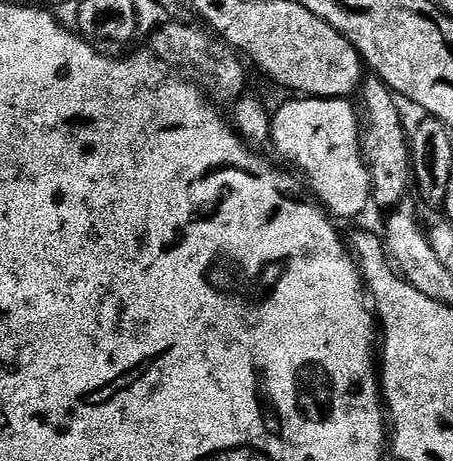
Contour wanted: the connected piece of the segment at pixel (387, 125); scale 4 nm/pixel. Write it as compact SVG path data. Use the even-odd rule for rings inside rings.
M372 75L364 78L359 89L360 108L363 110L364 129L361 134L361 156L369 169L369 178L373 180L371 201L376 205L397 207L411 189L411 162L409 160L409 137L407 129L401 126L401 109L398 98L392 89L379 78ZM365 108L365 113L364 109ZM369 124L369 126L367 125Z

